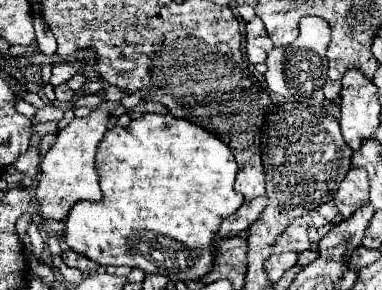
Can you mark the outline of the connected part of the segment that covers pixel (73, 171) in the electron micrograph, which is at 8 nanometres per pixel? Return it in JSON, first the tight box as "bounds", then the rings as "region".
{"bounds":[35,111,109,221],"region":[[[91,111],[83,119],[75,117],[67,127],[63,127],[57,133],[57,139],[55,139],[53,147],[43,155],[39,181],[37,181],[37,191],[35,191],[35,197],[39,201],[39,215],[41,217],[63,221],[67,217],[69,209],[77,201],[81,201],[81,199],[101,201],[103,195],[101,195],[101,189],[99,189],[99,173],[97,173],[97,167],[95,167],[95,157],[97,157],[97,151],[99,151],[99,141],[103,139],[103,135],[107,131],[107,127],[105,127],[107,121],[109,121],[109,113]]]}

